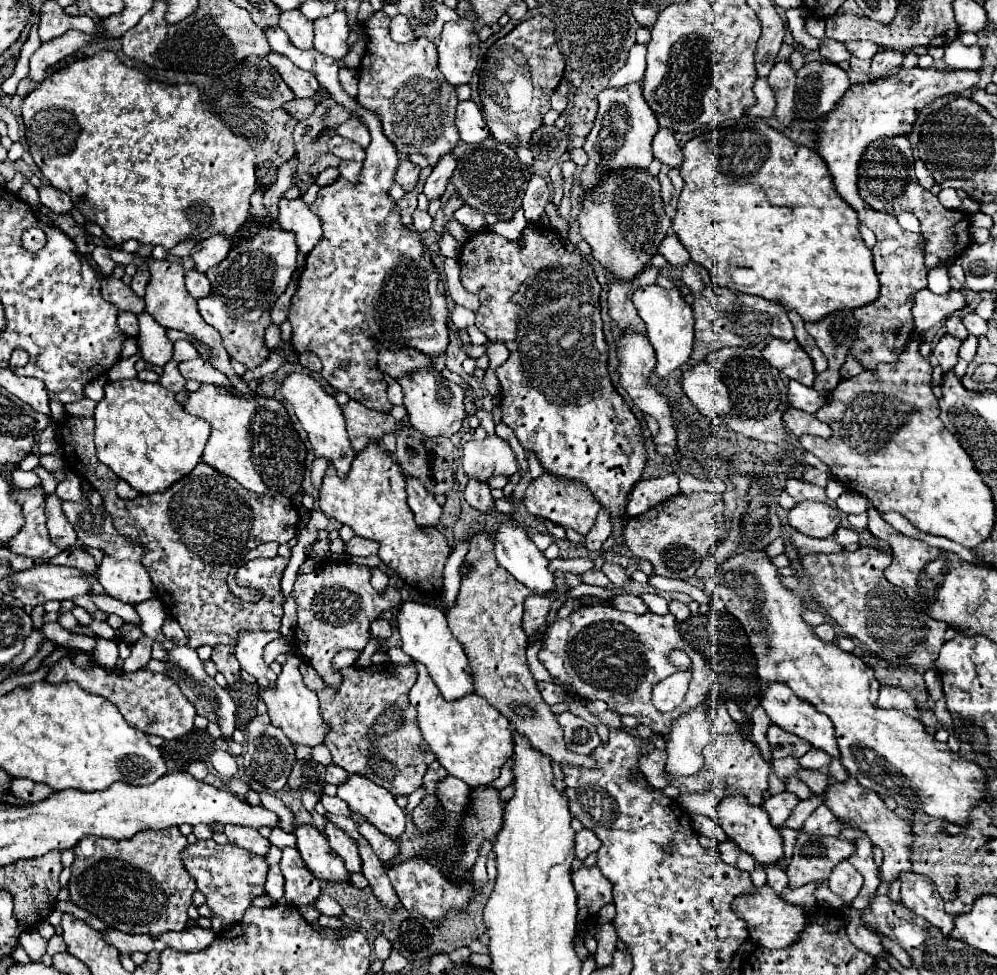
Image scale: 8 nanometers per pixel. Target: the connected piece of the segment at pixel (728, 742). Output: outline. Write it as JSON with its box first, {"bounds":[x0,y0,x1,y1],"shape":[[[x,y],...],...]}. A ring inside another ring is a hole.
{"bounds":[669,734,771,804],"shape":[[[737,734],[721,736],[721,738],[713,740],[703,750],[703,756],[705,756],[705,768],[703,768],[703,774],[699,774],[699,778],[671,778],[669,776],[669,782],[679,786],[681,792],[703,792],[709,786],[713,786],[715,782],[725,780],[727,782],[727,792],[739,790],[747,796],[747,800],[751,804],[761,804],[763,802],[763,792],[769,788],[771,764],[761,758],[761,752],[753,742],[749,742],[745,738],[739,738]]]}

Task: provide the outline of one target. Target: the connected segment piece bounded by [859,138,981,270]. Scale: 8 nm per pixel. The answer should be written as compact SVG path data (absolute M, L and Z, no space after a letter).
M893 138L887 142L875 142L867 148L863 162L859 166L859 194L861 198L877 212L899 216L901 212L913 212L921 222L921 234L925 238L925 266L933 270L941 264L947 264L963 254L971 244L971 216L979 212L979 202L973 198L963 198L959 210L947 210L935 194L921 188L915 168L913 168L913 150L907 138Z

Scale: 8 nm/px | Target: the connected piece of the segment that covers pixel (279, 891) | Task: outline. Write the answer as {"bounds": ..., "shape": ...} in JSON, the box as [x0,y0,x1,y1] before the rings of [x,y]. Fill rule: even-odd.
{"bounds":[265,866,285,900],"shape":[[[271,866],[269,874],[267,874],[267,882],[265,882],[265,894],[273,900],[283,898],[285,890],[283,890],[283,874],[279,870],[279,866]]]}

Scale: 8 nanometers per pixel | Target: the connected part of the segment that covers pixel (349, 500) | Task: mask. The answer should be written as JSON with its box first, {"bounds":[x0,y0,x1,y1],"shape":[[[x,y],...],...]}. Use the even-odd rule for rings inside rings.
{"bounds":[319,442,451,594],"shape":[[[369,442],[369,446],[355,456],[345,478],[339,478],[335,466],[329,464],[319,488],[319,508],[325,516],[351,526],[357,536],[377,540],[381,544],[379,558],[405,582],[423,594],[437,594],[443,584],[443,566],[451,548],[437,528],[417,528],[415,516],[407,506],[405,488],[407,474],[399,462],[395,462],[393,456],[379,446],[379,442]]]}

